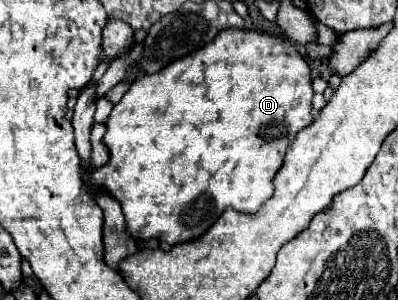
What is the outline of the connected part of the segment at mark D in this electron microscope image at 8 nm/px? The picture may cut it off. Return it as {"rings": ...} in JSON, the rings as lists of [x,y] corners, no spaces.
{"rings":[[[225,28],[217,34],[217,38],[213,42],[209,42],[209,46],[203,46],[201,50],[165,66],[165,70],[161,70],[149,78],[137,78],[137,82],[133,82],[129,86],[129,90],[125,92],[121,102],[113,106],[113,110],[105,122],[107,132],[103,136],[103,144],[109,150],[109,162],[103,164],[101,168],[93,170],[89,176],[85,176],[83,184],[93,198],[103,190],[121,204],[125,222],[127,222],[127,234],[131,238],[135,238],[135,240],[155,238],[155,240],[167,242],[171,246],[193,242],[193,240],[201,238],[209,230],[209,226],[215,224],[215,220],[219,218],[219,214],[225,212],[225,208],[235,208],[237,212],[243,212],[243,214],[255,214],[271,198],[271,194],[273,194],[271,180],[283,164],[283,156],[285,156],[289,142],[297,136],[299,130],[309,126],[313,120],[311,96],[313,96],[313,88],[311,88],[309,66],[289,40],[275,38],[271,34],[261,34],[251,28],[245,28],[245,30]]]}

